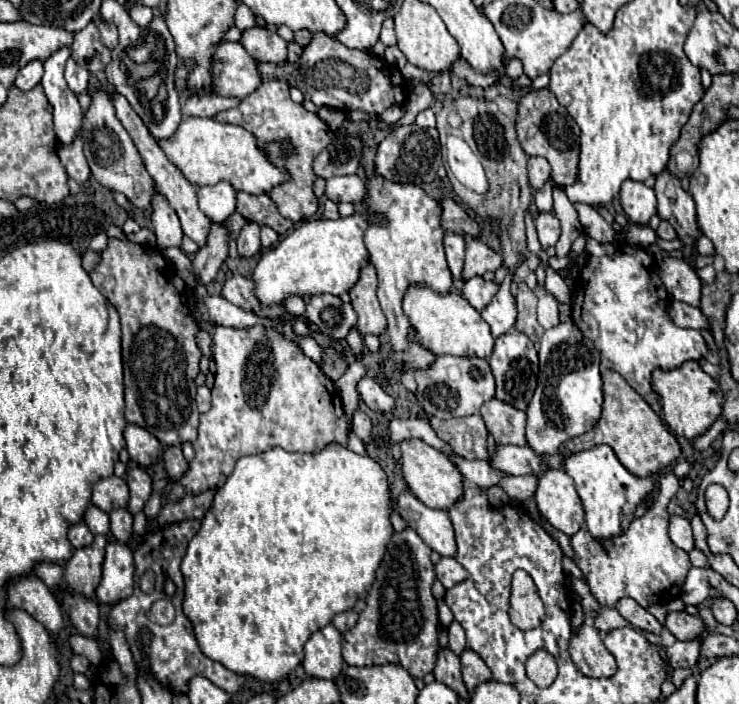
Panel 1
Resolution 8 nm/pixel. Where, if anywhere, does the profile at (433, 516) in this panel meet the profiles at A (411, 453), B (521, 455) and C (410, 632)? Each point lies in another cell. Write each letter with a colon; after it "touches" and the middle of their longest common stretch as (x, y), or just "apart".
A: touches (424, 503)
B: apart
C: touches (420, 537)

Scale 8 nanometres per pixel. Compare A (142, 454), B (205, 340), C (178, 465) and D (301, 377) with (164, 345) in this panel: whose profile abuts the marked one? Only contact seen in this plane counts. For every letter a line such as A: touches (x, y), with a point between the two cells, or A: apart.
A: touches (147, 431)
B: touches (197, 344)
C: touches (171, 445)
D: touches (197, 428)

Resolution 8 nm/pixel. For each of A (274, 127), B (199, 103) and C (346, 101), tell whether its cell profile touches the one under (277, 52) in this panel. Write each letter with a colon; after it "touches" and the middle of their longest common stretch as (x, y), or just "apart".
A: apart
B: apart
C: touches (271, 61)

